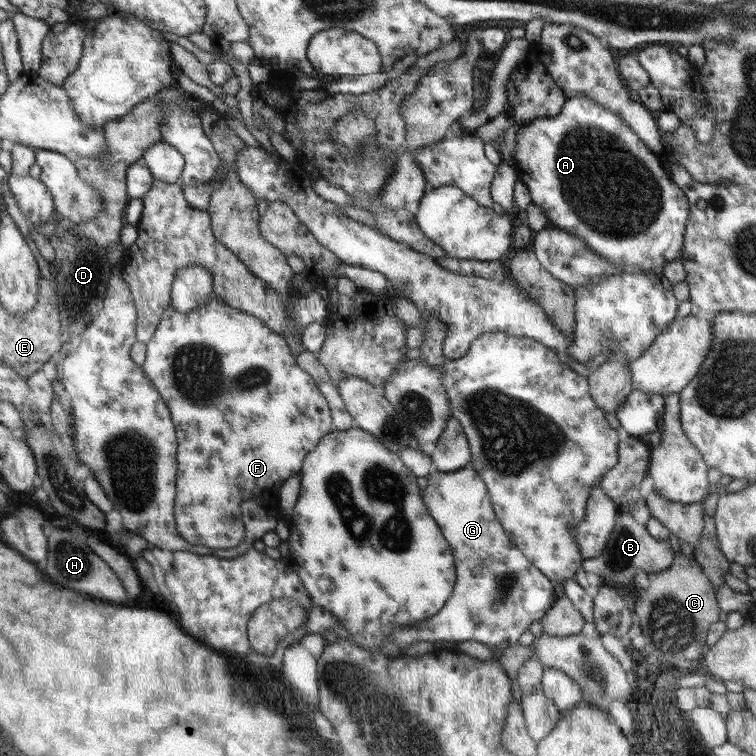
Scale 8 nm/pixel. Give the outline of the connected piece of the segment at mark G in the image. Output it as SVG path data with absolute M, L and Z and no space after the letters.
M466 468L448 473L437 471L427 478L428 486L424 488L423 498L427 501L428 510L435 518L435 522L443 531L444 538L449 542L458 577L454 583L451 599L434 617L427 618L422 623L396 626L396 630L391 630L387 640L405 648L414 642L476 640L500 651L518 644L520 635L528 630L530 624L539 621L547 610L555 605L553 580L548 580L547 575L512 542L495 513L491 495L481 475L473 469Z

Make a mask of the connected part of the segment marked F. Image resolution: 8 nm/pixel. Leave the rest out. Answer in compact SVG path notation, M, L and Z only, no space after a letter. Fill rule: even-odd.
M213 292L204 306L195 307L188 314L182 314L169 305L164 317L160 317L160 320L154 336L147 344L147 353L142 367L147 377L154 383L156 390L164 394L164 402L168 402L170 406L171 418L176 418L176 426L180 426L180 498L175 498L175 518L180 518L179 533L184 534L183 537L188 539L188 542L208 546L208 548L234 548L246 537L242 503L264 490L280 489L284 481L301 472L307 454L311 453L328 433L336 429L334 419L331 417L331 407L326 396L319 390L318 383L299 365L296 356L291 353L291 347L287 345L287 339L283 335L276 334L255 315L224 304L223 300L217 298Z

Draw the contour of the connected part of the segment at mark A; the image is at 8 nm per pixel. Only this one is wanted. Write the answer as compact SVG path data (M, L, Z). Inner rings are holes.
M584 95L574 98L567 98L563 110L552 118L540 118L530 123L520 124L520 129L516 135L515 166L524 184L528 187L531 202L541 206L549 216L549 222L553 227L579 236L585 243L596 250L602 258L606 258L610 264L624 268L628 272L654 272L661 273L661 269L669 261L677 257L682 258L683 234L690 214L688 199L684 191L667 175L667 167L662 156L654 154L643 142L628 123L620 118L619 114L608 110L607 107L597 103L594 99Z

